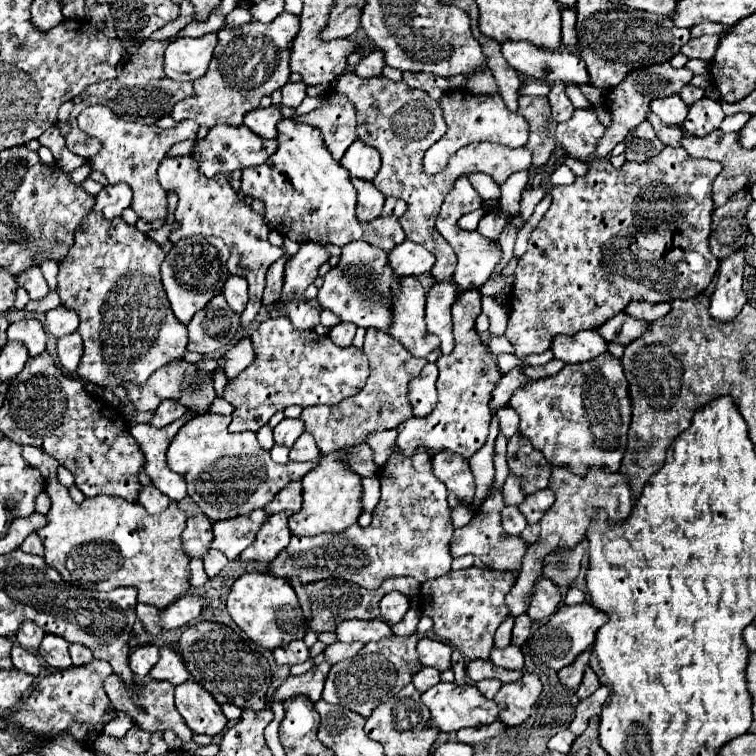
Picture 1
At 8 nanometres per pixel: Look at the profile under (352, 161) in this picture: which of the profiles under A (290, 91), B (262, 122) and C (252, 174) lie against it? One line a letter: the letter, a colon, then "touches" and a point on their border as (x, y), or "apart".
A: apart
B: apart
C: touches (345, 169)

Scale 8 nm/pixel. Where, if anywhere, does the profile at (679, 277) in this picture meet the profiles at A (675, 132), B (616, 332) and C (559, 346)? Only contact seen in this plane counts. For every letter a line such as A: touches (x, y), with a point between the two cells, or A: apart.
A: touches (672, 146)
B: touches (608, 319)
C: touches (569, 335)

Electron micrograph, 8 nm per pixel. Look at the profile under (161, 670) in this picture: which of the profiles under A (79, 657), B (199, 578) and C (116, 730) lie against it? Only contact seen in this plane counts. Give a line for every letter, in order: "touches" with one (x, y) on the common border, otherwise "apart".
A: apart
B: apart
C: apart

